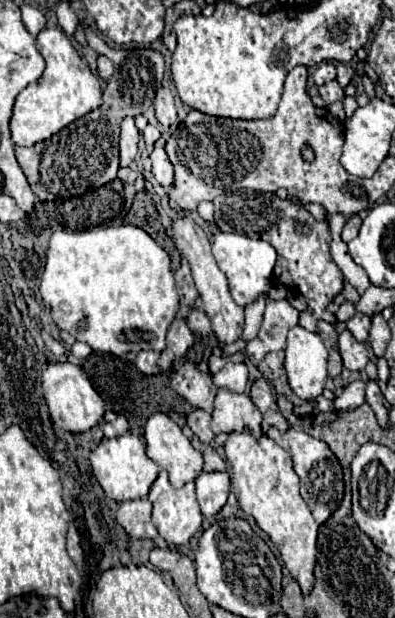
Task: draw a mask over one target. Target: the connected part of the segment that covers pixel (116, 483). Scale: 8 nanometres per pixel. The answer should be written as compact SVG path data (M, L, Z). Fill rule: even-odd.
M123 434L117 438L101 440L91 450L89 462L91 462L93 474L95 474L97 482L101 484L105 496L115 502L147 498L147 492L159 474L159 466L153 460L149 460L145 454L145 442L133 434Z

